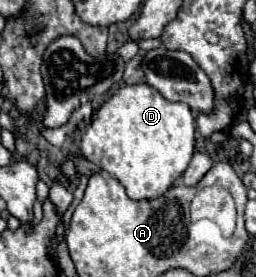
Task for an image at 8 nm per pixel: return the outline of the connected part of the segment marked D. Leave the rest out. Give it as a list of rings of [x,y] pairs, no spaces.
[[[146,83],[122,85],[80,135],[80,153],[100,169],[116,177],[128,197],[156,199],[164,195],[186,171],[194,153],[196,119],[186,103],[166,101]]]

